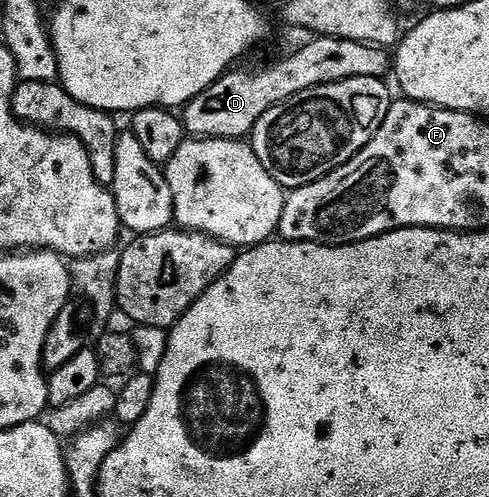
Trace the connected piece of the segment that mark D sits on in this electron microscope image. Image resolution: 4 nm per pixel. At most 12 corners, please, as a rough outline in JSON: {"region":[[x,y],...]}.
{"region":[[309,37],[233,68],[183,107],[193,138],[244,140],[278,104],[347,78],[384,78],[387,49]]}

